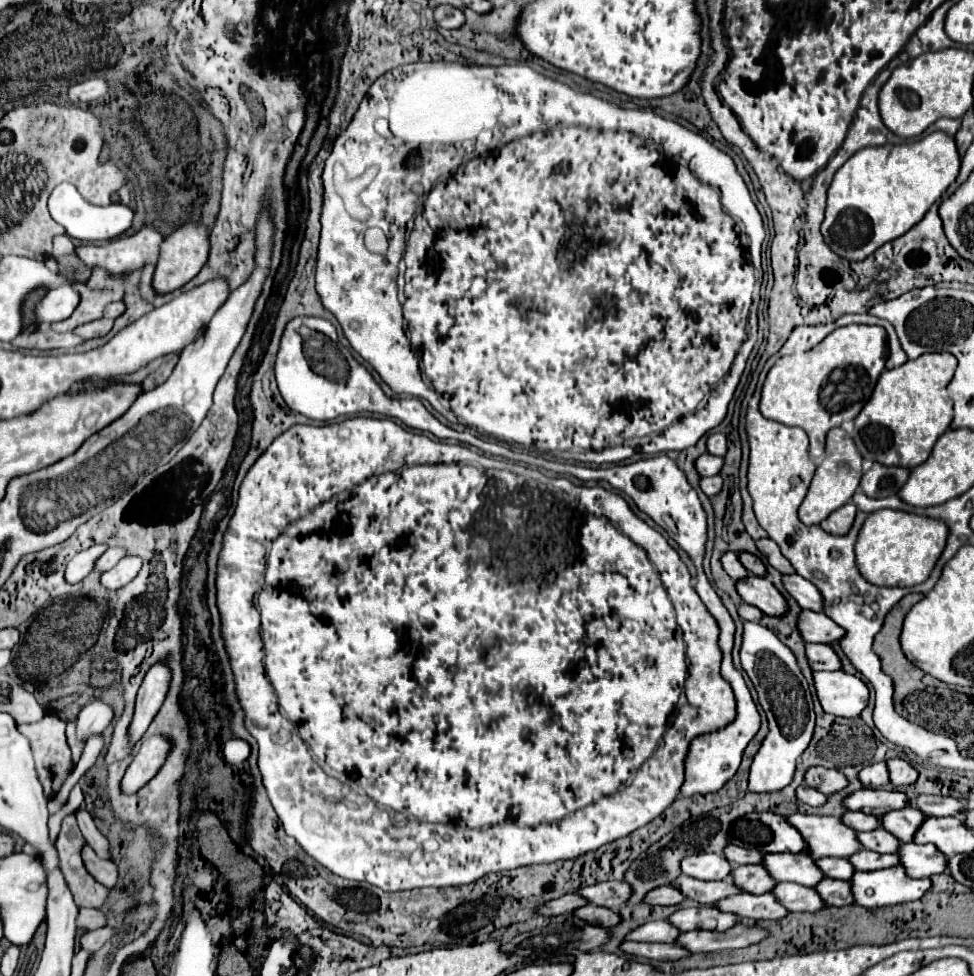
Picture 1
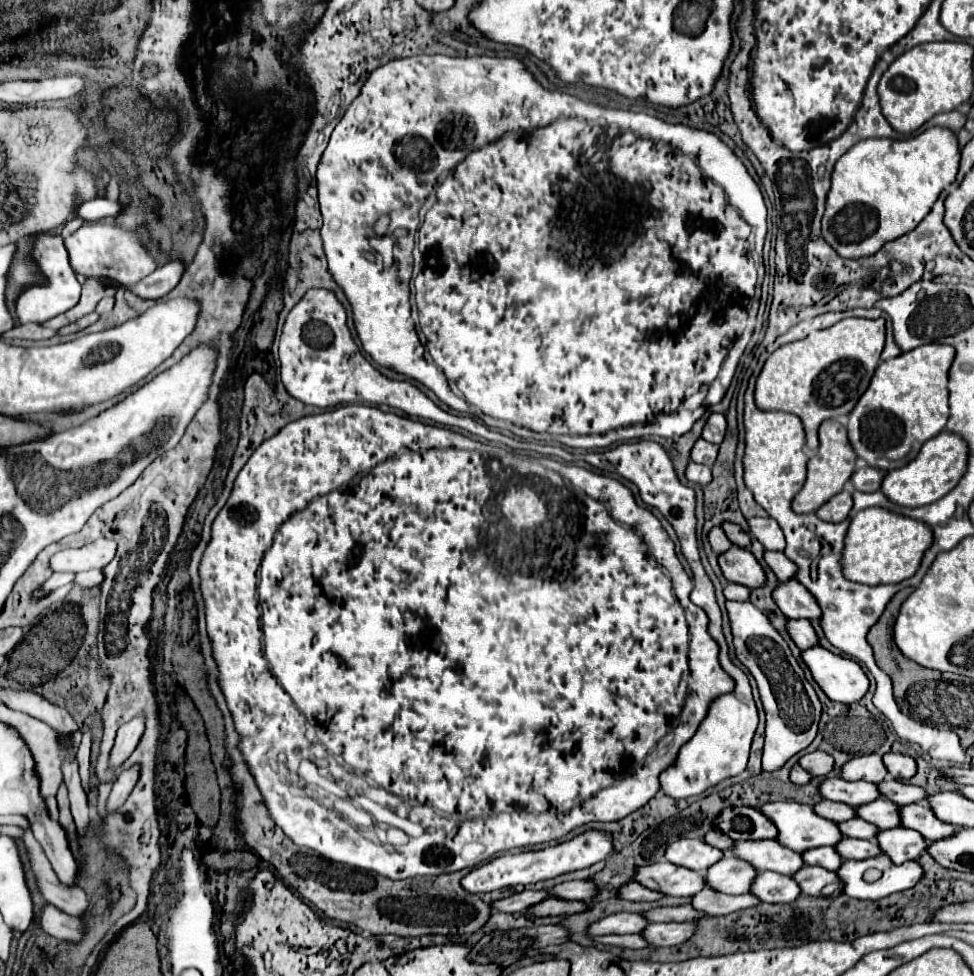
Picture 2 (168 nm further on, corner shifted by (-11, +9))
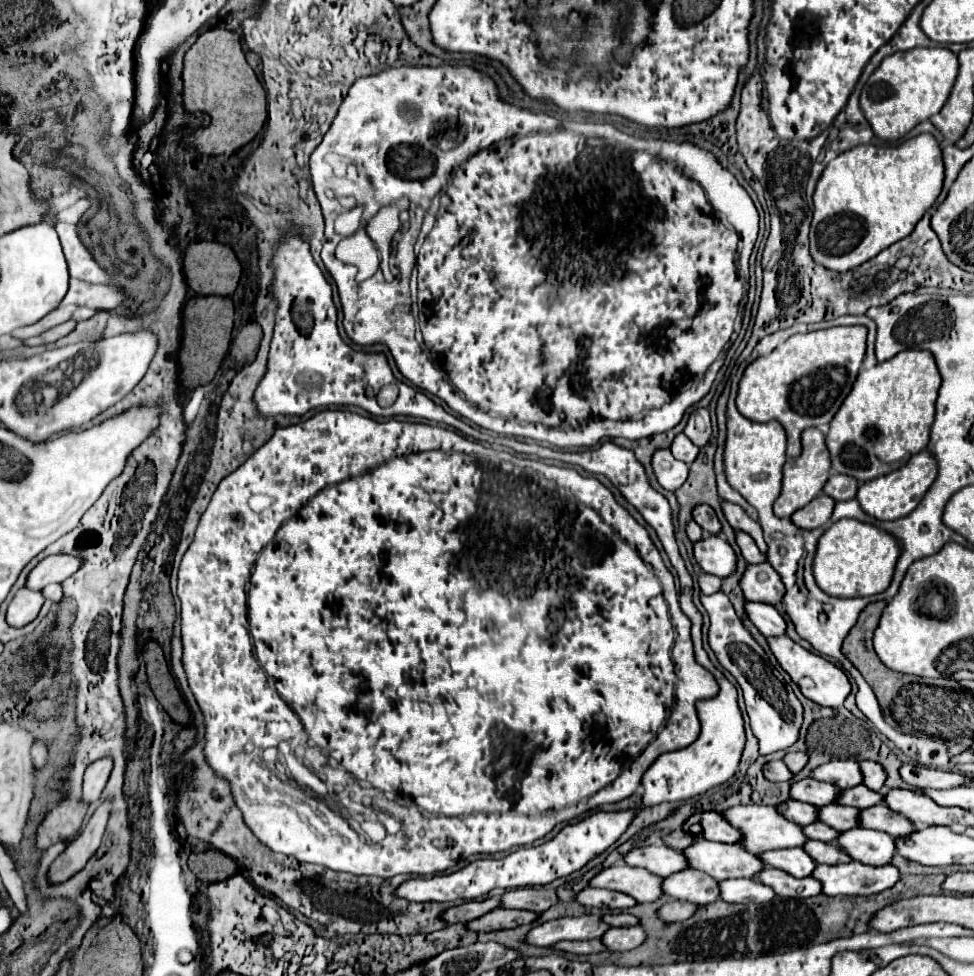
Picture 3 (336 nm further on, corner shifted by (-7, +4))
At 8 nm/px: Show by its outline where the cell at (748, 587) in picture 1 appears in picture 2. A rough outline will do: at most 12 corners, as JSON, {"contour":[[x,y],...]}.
{"contour":[[748,549],[718,555],[724,577],[754,589],[766,581],[764,567]]}

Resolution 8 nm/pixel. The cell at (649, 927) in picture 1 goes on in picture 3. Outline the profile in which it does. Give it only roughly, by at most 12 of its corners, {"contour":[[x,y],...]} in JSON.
{"contour":[[596,914],[556,918],[534,926],[524,942],[600,938],[608,930]]}

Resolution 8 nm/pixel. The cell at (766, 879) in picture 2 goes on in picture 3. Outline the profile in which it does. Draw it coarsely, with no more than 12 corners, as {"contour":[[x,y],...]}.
{"contour":[[722,880],[720,898],[766,904],[776,894],[758,880]]}

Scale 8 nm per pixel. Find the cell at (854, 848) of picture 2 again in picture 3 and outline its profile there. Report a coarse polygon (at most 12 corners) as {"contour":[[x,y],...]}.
{"contour":[[808,840],[802,848],[816,864],[850,862],[832,842]]}

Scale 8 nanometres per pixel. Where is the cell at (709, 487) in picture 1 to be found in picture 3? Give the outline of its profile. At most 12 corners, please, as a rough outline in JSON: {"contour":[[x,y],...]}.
{"contour":[[668,448],[652,454],[652,470],[664,490],[680,488],[688,466]]}

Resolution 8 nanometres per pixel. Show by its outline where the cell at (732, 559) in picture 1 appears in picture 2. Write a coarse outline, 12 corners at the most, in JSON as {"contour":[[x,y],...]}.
{"contour":[[720,527],[710,531],[708,539],[716,555],[734,547]]}

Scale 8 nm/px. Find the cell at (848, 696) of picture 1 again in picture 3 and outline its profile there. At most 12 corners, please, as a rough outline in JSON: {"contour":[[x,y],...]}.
{"contour":[[788,636],[766,638],[806,698],[838,708],[848,676]]}

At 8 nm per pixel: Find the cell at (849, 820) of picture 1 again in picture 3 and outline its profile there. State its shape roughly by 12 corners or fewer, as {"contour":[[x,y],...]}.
{"contour":[[786,800],[776,810],[790,822],[816,822],[816,808]]}

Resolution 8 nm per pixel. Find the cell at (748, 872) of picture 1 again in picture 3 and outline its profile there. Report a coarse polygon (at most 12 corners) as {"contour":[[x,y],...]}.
{"contour":[[698,870],[662,880],[668,898],[706,906],[718,900],[718,882]]}

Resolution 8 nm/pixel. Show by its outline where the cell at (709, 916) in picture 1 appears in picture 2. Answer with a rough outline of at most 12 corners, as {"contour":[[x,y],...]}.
{"contour":[[688,905],[656,907],[644,913],[656,921],[698,921],[700,911]]}

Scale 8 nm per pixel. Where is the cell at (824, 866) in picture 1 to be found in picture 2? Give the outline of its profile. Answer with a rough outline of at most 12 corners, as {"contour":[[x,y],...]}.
{"contour":[[834,847],[802,853],[806,865],[838,871],[842,857]]}

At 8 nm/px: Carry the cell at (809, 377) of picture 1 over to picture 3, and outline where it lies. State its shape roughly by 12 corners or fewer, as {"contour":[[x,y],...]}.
{"contour":[[864,326],[794,334],[744,370],[736,406],[778,420],[786,456],[826,426],[866,352]]}

